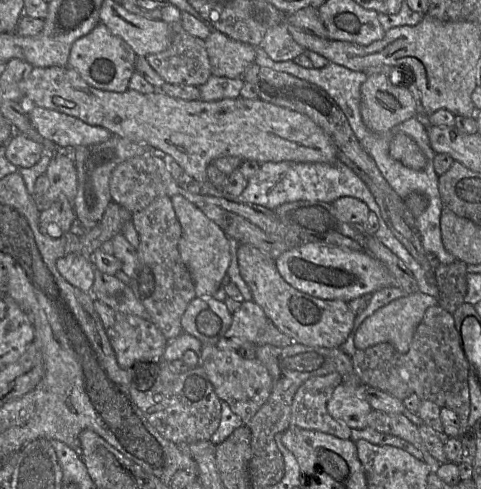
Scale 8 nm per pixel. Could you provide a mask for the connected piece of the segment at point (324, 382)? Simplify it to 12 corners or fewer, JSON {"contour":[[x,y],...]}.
{"contour":[[337,372],[306,380],[293,397],[290,425],[350,439],[327,411]]}

